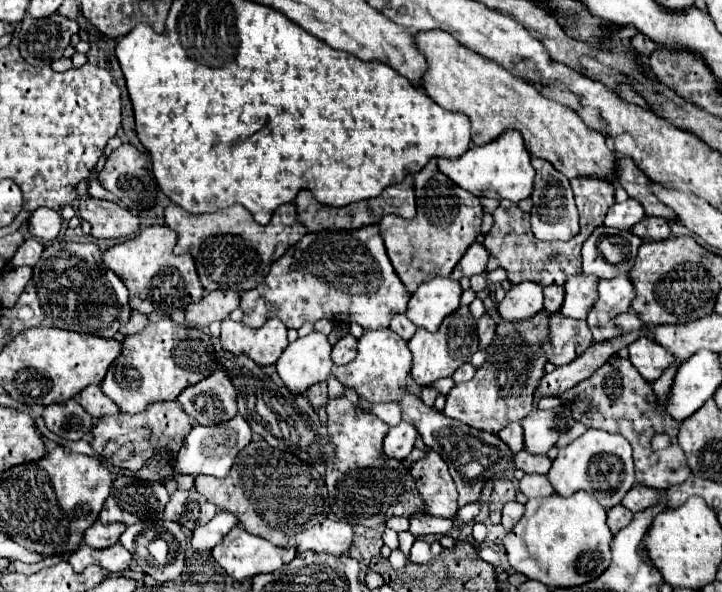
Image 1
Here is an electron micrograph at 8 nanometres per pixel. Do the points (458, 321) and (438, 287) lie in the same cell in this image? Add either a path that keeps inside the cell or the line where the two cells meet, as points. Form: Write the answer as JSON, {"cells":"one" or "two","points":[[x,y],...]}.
{"cells":"two","points":[[417,327],[425,328],[425,330],[435,333],[441,327],[443,320],[449,314],[455,312],[457,308],[460,308],[460,306]]}

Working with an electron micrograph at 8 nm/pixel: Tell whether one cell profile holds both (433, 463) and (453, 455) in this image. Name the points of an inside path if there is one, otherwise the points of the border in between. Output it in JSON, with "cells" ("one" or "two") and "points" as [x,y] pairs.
{"cells":"two","points":[[430,449],[438,452],[441,458],[449,465],[449,472],[451,472],[458,490],[458,505],[460,507]]}

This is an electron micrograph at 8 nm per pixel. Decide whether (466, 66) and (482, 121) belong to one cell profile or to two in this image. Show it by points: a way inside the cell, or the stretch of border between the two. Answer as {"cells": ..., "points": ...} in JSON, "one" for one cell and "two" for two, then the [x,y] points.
{"cells":"one","points":[[475,117]]}

